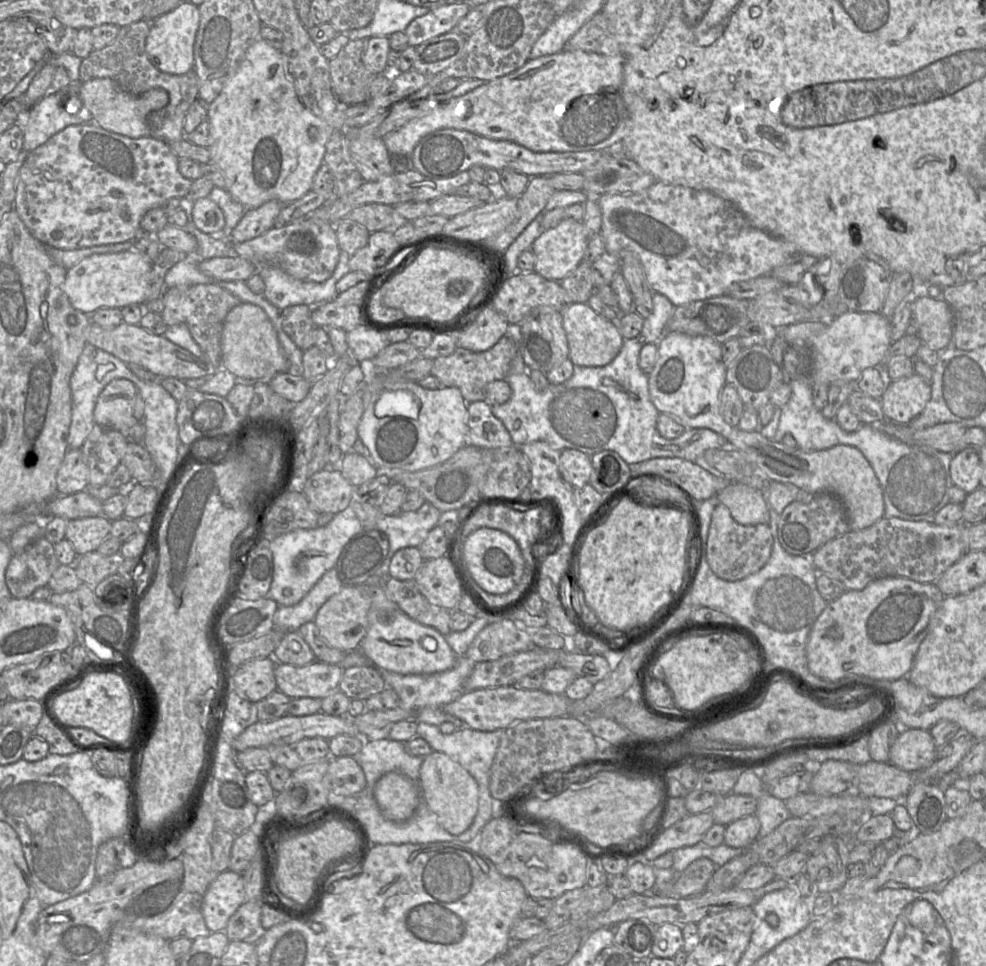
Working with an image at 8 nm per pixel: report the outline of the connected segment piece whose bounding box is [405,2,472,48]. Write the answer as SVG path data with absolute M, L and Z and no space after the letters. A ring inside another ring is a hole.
M467 2L443 5L432 9L428 14L415 18L406 28L409 46L420 44L453 30L471 10Z

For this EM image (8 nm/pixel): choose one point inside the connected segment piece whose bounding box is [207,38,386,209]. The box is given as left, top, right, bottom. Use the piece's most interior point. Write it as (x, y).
(269, 146)

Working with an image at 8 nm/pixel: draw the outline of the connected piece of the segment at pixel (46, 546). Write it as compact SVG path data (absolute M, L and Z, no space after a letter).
M44 536L14 554L5 572L5 581L14 598L29 598L39 587L47 586L60 565L54 544Z

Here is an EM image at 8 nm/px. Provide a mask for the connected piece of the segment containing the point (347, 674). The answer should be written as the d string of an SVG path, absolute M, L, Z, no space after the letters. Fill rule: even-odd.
M353 666L343 670L339 690L351 700L367 700L387 687L375 666Z

